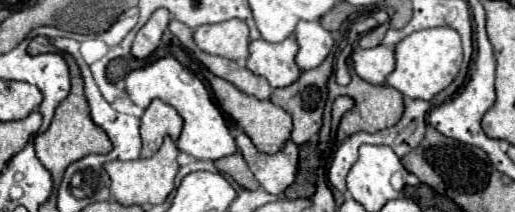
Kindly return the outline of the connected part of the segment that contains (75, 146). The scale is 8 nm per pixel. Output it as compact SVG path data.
M66 52L62 56L64 56L64 60L70 66L72 90L60 102L60 106L56 108L56 116L54 116L50 128L44 134L38 134L34 138L36 156L52 172L56 188L58 188L62 176L64 176L64 170L72 162L76 162L76 160L80 160L80 158L84 158L88 154L108 154L112 150L112 142L110 142L108 134L98 124L94 124L92 118L90 118L90 108L88 108L88 102L86 102L86 96L84 96L84 80L82 80L82 74L80 74L80 68L78 68L76 60L70 54L66 54Z

